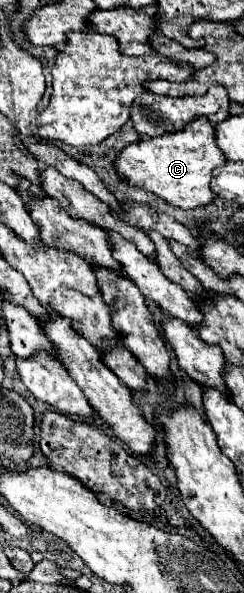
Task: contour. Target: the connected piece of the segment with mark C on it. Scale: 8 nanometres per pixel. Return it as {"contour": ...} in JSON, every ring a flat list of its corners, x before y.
{"contour":[[197,118,187,124,183,132,163,134,159,138,141,138,137,144,127,146,115,160,117,174,123,176,131,186,149,190,173,206,197,208,207,206,215,200,211,194,211,174,215,166,223,166,223,150,215,146,215,126,207,118]]}

